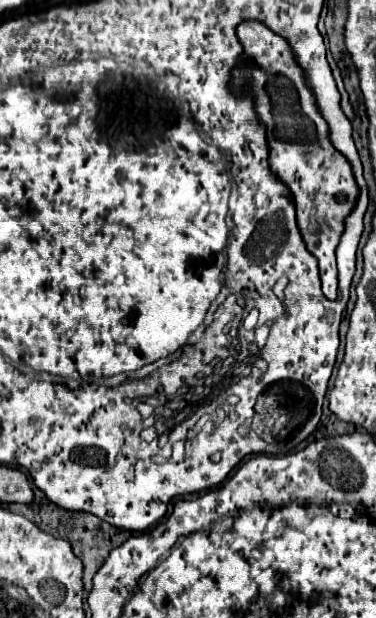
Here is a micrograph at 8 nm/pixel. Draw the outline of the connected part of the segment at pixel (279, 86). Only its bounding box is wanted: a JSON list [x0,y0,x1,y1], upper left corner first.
[230,20,360,296]

